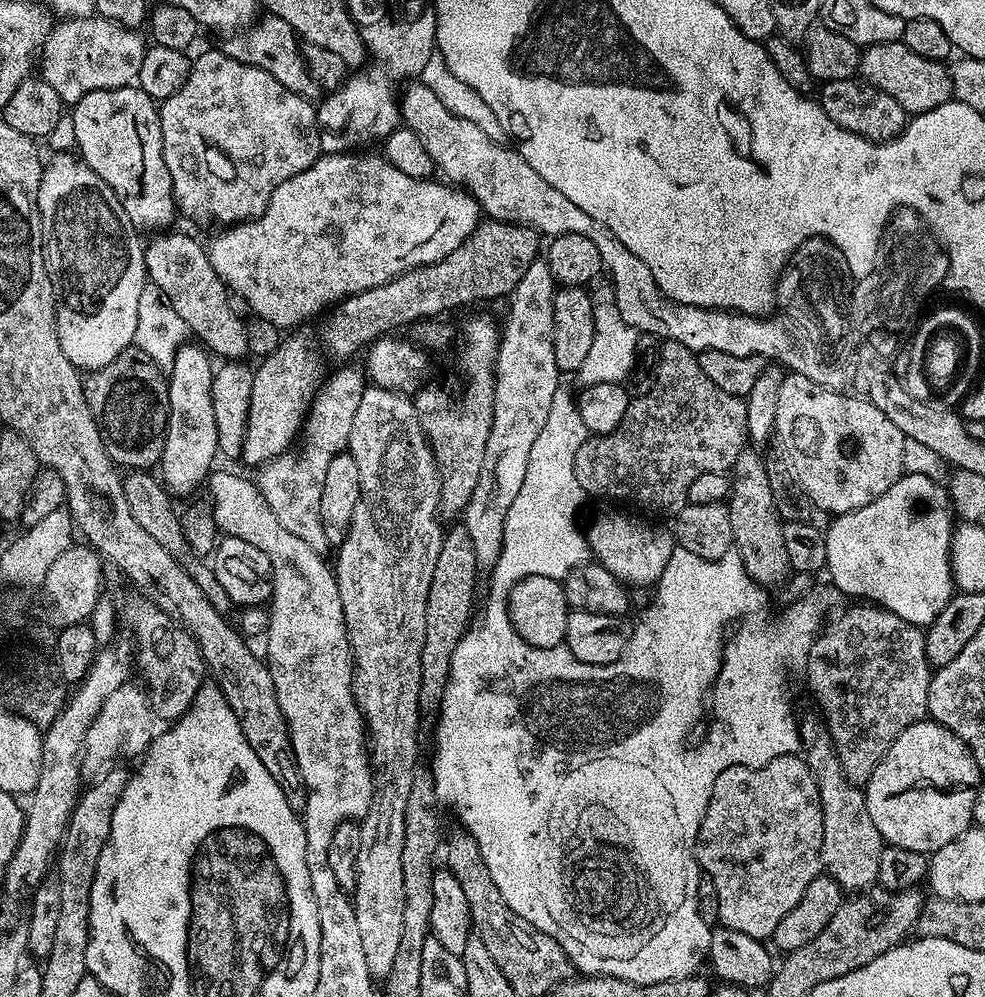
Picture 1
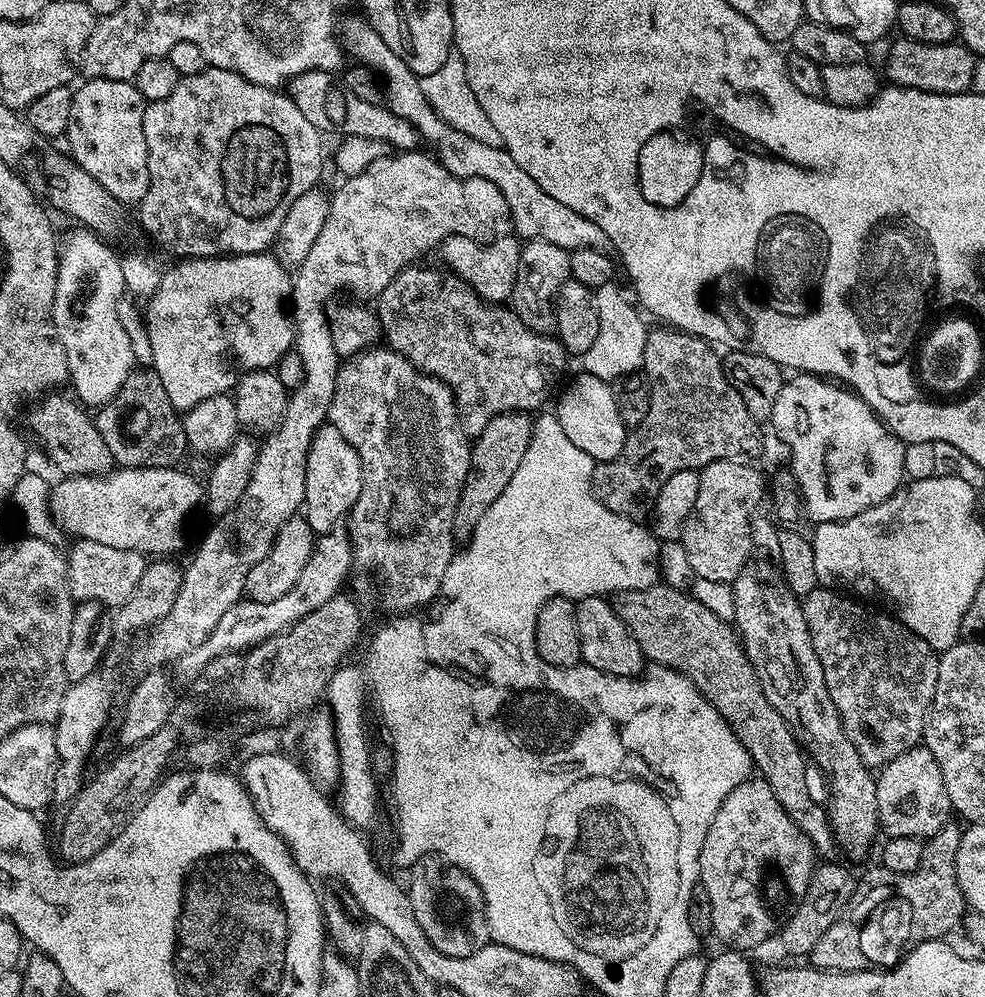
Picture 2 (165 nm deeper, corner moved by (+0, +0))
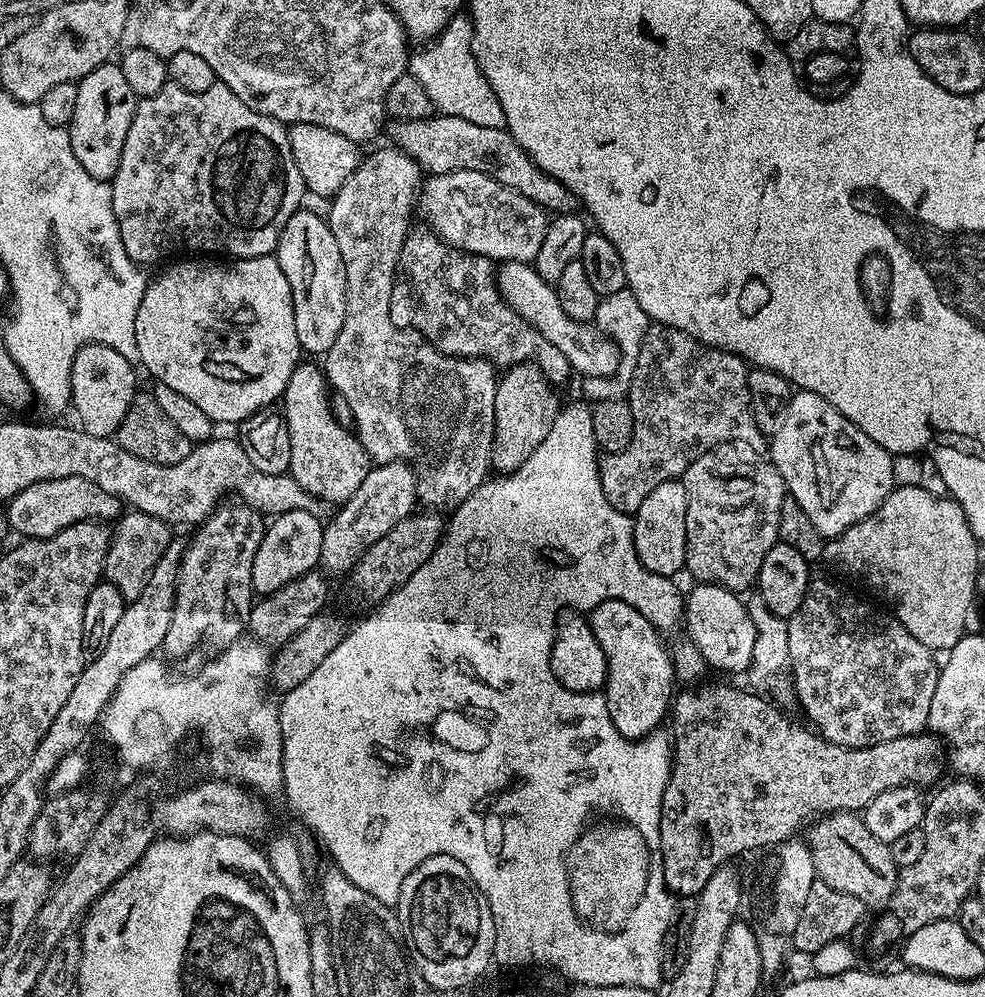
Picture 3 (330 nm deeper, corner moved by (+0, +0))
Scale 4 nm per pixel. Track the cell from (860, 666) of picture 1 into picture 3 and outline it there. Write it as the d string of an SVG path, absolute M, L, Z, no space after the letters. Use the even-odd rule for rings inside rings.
M809 583L808 597L798 606L798 610L793 616L787 617L788 633L790 634L790 676L796 683L796 700L804 707L804 712L813 720L815 731L831 744L837 744L843 748L865 748L874 746L878 742L890 742L894 738L903 736L919 736L928 728L928 715L930 714L930 701L934 699L934 686L938 686L938 660L935 660L933 649L922 646L906 626L902 626L896 621L895 616L880 612L875 612L868 604L863 604L860 600L855 600L852 596L847 596L844 592L839 592L832 584Z

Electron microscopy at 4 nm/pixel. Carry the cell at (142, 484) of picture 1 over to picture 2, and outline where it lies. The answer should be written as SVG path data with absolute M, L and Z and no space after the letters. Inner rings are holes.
M52 392L45 395L28 414L28 424L40 440L49 460L64 476L105 476L115 469L116 463L110 446L98 433L93 417L75 399Z

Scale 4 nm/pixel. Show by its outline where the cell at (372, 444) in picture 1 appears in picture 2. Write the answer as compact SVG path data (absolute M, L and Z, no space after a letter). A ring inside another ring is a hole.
M373 346L367 352L361 352L359 356L345 359L341 363L340 373L336 375L336 393L332 399L332 408L328 411L328 420L336 427L338 434L342 434L342 438L346 438L350 446L354 446L362 462L362 494L358 494L358 502L354 502L352 511L346 517L348 541L352 543L353 565L364 572L373 572L380 579L380 592L384 595L384 604L392 614L411 614L431 605L432 601L440 596L440 585L444 583L446 566L450 566L454 555L454 514L458 510L458 500L472 461L470 440L461 425L460 413L456 411L455 396L447 384L438 378L428 376L425 372L419 372L401 352L395 352L387 346Z

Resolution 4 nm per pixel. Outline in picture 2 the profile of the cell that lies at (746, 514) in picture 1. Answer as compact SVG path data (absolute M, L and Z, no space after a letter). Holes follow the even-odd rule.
M745 567L738 579L732 581L730 589L733 596L734 628L743 645L748 661L754 666L758 682L762 686L762 694L766 694L766 702L782 714L788 729L796 735L801 749L828 775L828 788L832 797L826 803L826 811L832 825L832 835L838 848L848 856L864 856L868 847L876 840L876 832L881 831L878 814L878 790L873 769L862 762L858 750L854 750L854 742L846 734L840 721L838 710L834 706L834 698L830 698L830 690L826 690L826 678L822 674L822 662L818 662L818 654L812 645L812 635L806 626L804 609L801 601L783 582L768 580L768 572L764 568Z

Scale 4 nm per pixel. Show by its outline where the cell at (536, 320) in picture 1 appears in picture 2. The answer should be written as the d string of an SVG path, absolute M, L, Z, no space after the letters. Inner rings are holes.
M541 240L527 241L521 247L510 306L528 328L538 333L549 335L555 331L557 292L571 277L570 256L567 249Z

